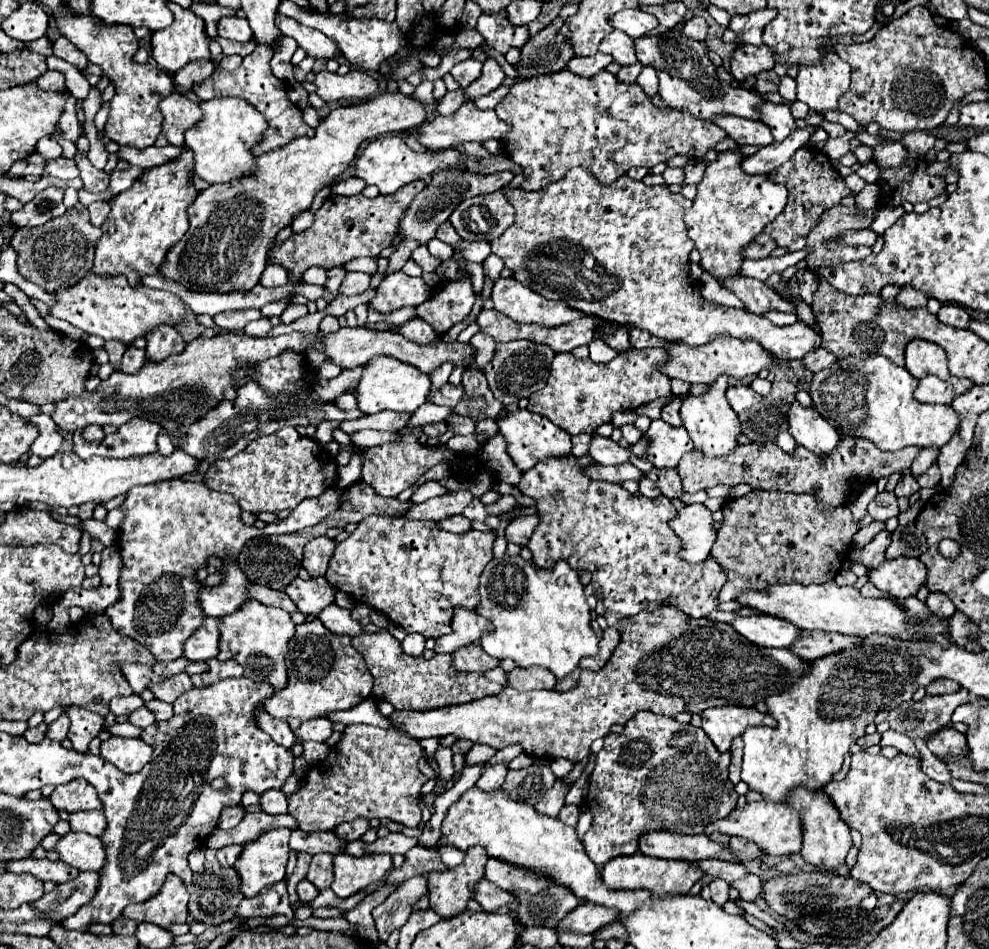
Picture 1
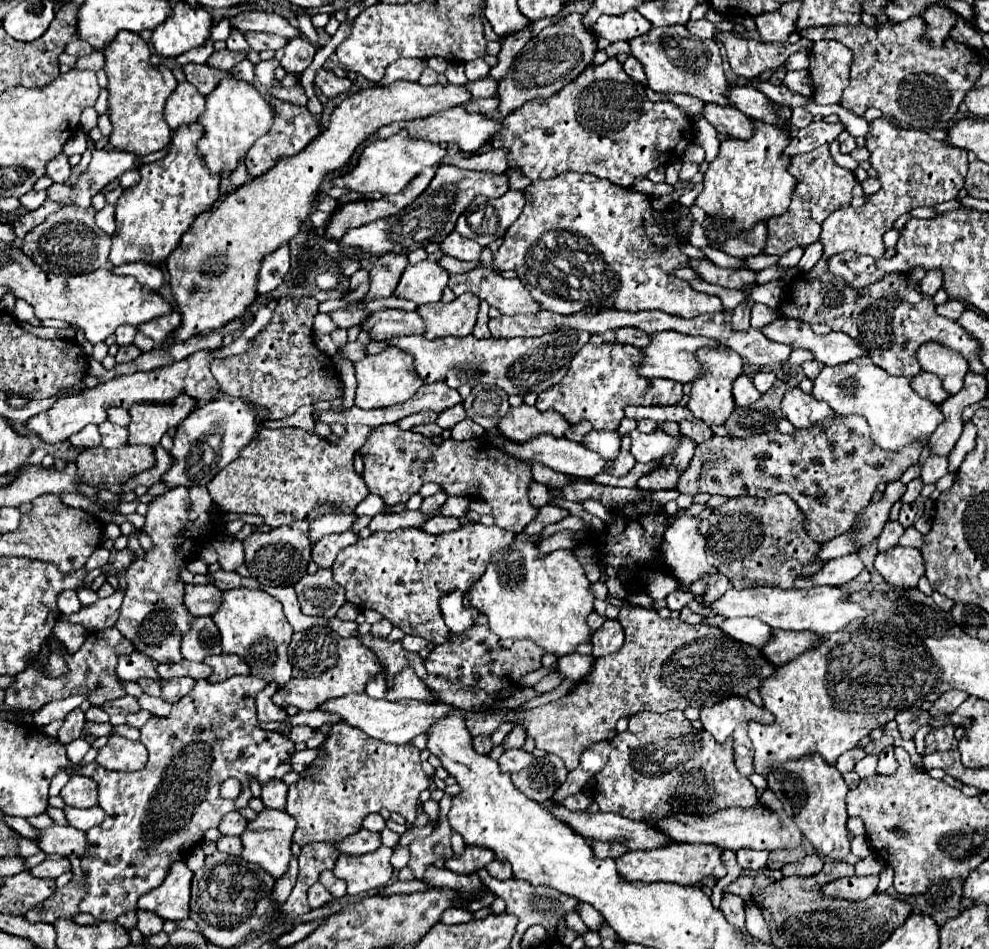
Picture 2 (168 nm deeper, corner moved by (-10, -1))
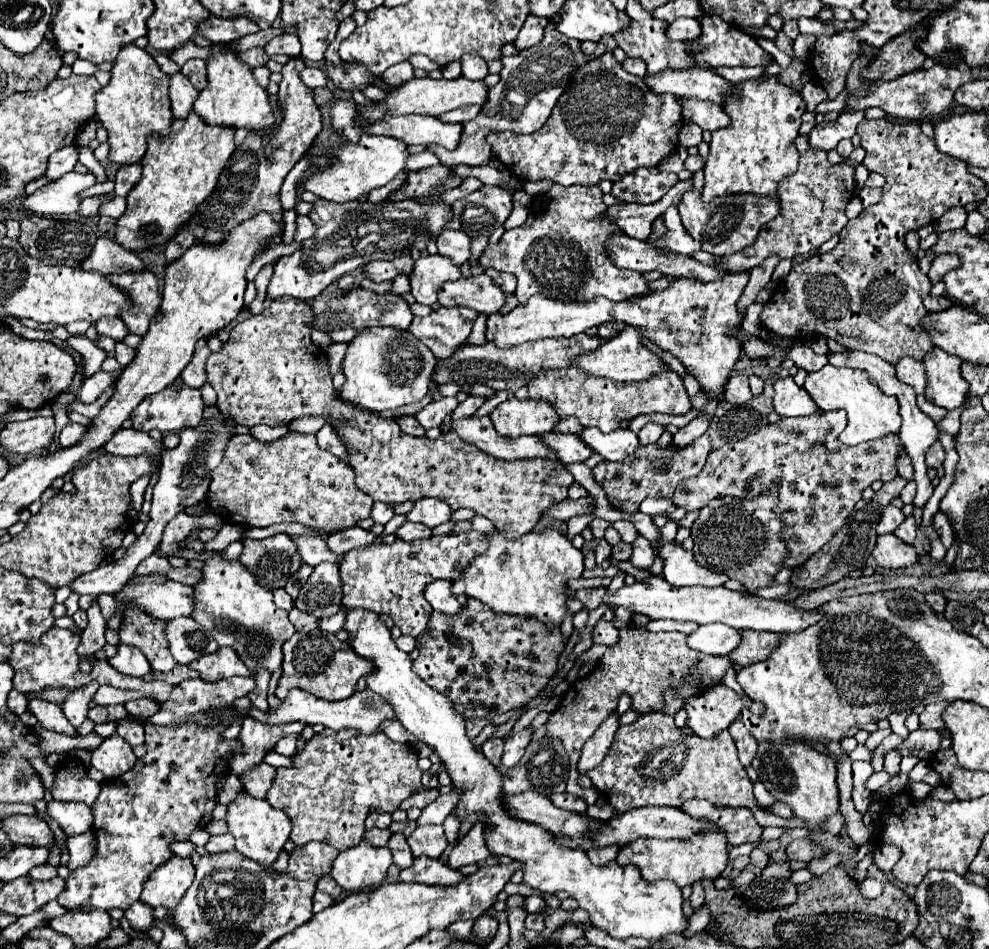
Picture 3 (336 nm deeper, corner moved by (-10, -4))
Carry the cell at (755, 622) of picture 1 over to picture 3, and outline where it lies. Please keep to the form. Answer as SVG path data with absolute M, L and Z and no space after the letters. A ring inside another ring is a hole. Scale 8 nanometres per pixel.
M702 625L688 635L690 649L706 655L728 655L740 643L740 631L728 625Z

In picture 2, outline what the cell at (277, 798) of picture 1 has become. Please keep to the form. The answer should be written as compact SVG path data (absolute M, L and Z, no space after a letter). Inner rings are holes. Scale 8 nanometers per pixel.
M266 782L262 786L262 802L266 808L284 810L286 808L286 784L284 782Z

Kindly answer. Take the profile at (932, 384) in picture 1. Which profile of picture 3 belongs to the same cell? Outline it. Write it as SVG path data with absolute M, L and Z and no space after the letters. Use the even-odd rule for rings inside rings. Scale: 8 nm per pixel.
M902 357L902 361L898 361L898 365L894 365L894 369L896 369L896 375L902 383L914 387L916 393L924 393L926 375L924 375L922 361L916 361L912 357Z

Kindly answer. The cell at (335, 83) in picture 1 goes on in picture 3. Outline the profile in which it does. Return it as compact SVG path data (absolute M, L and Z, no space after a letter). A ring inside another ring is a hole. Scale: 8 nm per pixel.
M306 67L300 71L300 79L310 87L310 89L316 89L316 87L326 87L328 79L326 79L326 73L320 71L320 69L314 69L314 67Z

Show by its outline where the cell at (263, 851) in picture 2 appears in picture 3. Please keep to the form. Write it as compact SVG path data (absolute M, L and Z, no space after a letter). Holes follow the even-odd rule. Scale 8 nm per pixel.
M246 791L238 793L238 797L228 805L226 823L228 823L230 835L234 835L234 839L236 839L236 843L234 843L236 851L240 851L244 857L248 857L260 865L266 865L266 867L274 863L274 859L282 851L282 847L290 835L290 829L292 829L286 813L274 809L266 799L258 801L254 797L250 797Z

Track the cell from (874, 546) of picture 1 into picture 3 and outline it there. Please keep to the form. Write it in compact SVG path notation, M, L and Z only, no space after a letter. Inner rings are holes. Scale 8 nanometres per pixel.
M888 505L884 511L882 511L882 517L880 517L880 523L878 523L878 535L884 535L884 533L894 533L894 529L904 521L904 513L900 509L896 509L894 505Z

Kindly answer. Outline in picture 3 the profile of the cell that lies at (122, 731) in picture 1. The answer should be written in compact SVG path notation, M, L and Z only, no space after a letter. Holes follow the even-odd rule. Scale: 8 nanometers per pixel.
M34 697L34 699L28 701L28 711L36 715L36 719L40 721L40 725L44 729L50 729L50 731L56 731L56 733L64 733L64 735L76 737L76 727L72 727L66 721L60 705Z

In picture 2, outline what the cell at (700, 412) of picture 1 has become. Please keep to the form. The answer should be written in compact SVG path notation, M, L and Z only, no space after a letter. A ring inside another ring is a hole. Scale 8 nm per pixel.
M698 350L698 362L702 362L706 376L696 378L692 382L690 402L688 410L694 414L694 418L702 420L706 426L724 426L730 414L734 412L734 396L732 396L732 384L742 374L742 358L740 354L734 354L732 350Z

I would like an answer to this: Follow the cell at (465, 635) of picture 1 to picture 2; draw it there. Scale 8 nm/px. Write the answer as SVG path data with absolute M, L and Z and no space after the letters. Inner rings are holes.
M458 590L446 594L440 600L440 608L444 614L446 626L454 634L464 634L466 630L470 630L470 626L474 626L474 618L478 618L478 610L466 608L462 604L462 592L458 592Z

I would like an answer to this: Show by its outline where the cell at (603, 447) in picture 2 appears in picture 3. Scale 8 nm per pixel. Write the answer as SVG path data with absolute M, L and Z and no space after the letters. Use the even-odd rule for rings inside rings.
M554 431L544 433L542 439L546 441L546 445L550 445L550 449L554 449L554 453L558 453L558 461L562 461L564 465L582 463L592 455L592 451L576 435L562 435Z

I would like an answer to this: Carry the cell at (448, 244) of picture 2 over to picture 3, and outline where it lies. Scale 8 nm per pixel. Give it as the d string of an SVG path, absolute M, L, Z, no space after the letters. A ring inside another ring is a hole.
M444 229L436 239L436 245L438 245L438 253L450 257L456 265L462 265L470 259L470 237L462 231Z

